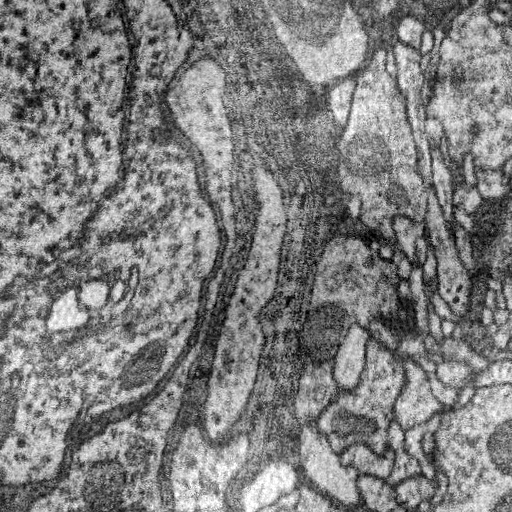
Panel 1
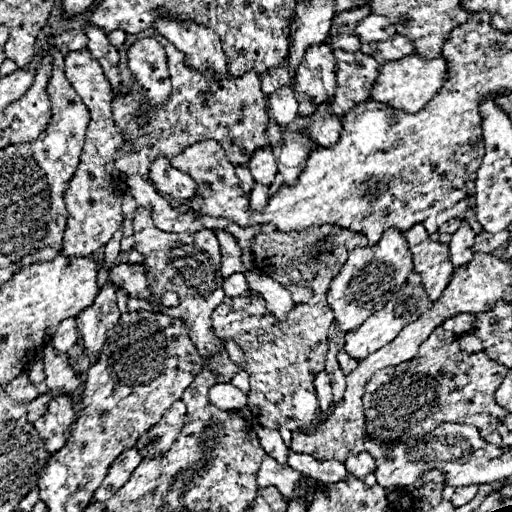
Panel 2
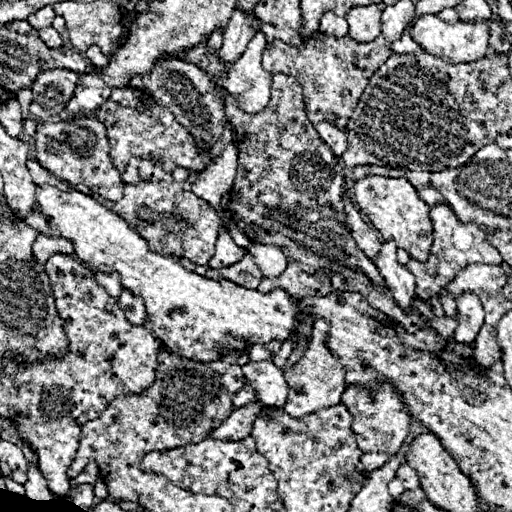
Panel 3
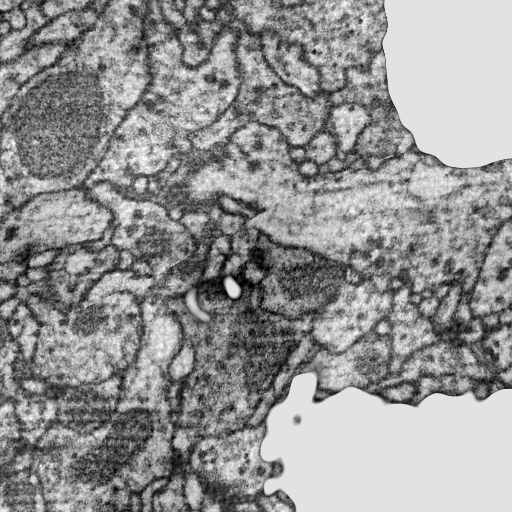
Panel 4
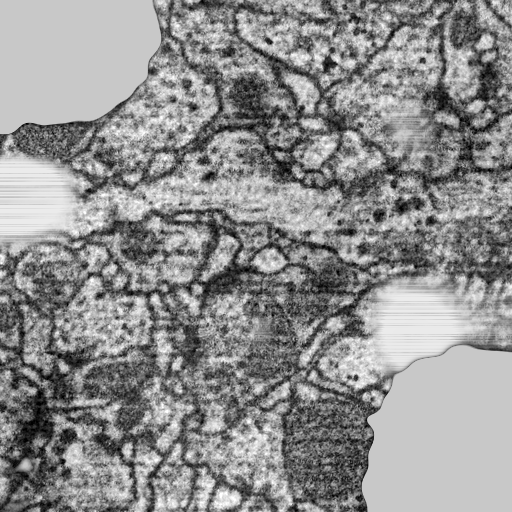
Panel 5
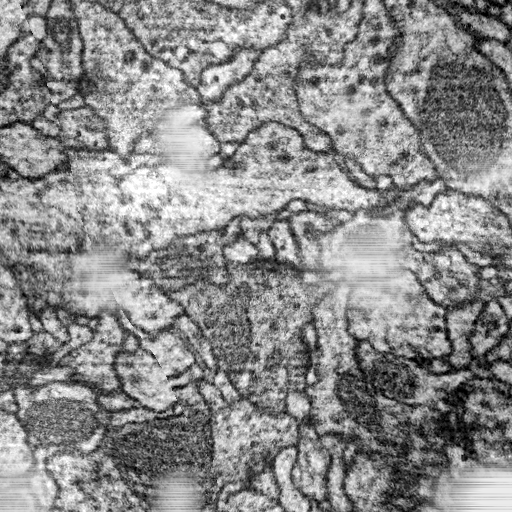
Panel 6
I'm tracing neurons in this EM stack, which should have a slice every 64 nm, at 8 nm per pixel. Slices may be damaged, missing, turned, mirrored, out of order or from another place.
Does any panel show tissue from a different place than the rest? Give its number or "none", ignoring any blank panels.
1

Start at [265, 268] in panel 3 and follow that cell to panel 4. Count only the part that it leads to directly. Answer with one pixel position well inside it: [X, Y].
[253, 271]

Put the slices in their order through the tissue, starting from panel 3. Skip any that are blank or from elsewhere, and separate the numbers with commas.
3, 5, 6, 4, 2

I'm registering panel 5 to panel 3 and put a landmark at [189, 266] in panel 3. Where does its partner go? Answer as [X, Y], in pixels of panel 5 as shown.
[198, 219]

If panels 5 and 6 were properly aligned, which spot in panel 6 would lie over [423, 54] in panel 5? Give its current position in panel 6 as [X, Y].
[97, 44]

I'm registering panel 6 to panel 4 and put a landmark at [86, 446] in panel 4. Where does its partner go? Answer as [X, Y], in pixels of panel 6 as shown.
[401, 418]

